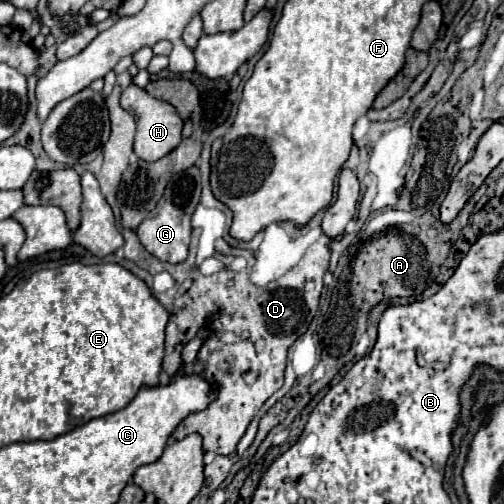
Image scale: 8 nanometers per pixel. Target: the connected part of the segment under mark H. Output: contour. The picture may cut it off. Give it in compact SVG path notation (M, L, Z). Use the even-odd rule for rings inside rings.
M131 84L129 88L125 88L121 92L121 108L131 112L135 116L135 122L137 122L137 134L135 134L135 142L133 142L133 150L135 150L137 158L141 158L145 162L155 162L179 146L183 120L171 104L155 100L143 88Z

